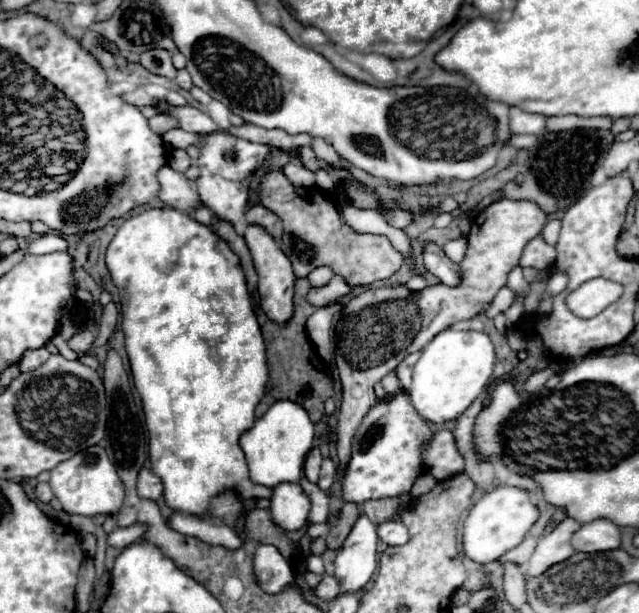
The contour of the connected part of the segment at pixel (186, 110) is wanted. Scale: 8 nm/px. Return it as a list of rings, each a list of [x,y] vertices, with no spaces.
[[[159,101],[159,103],[155,103],[153,107],[159,109],[163,115],[175,117],[175,119],[179,121],[179,127],[181,127],[183,131],[203,135],[203,133],[211,133],[211,131],[219,129],[217,123],[213,123],[209,115],[205,115],[203,111],[199,111],[199,109],[195,109],[195,107],[189,107],[189,105],[177,107],[177,105],[171,105],[171,103],[167,103],[167,101]]]

